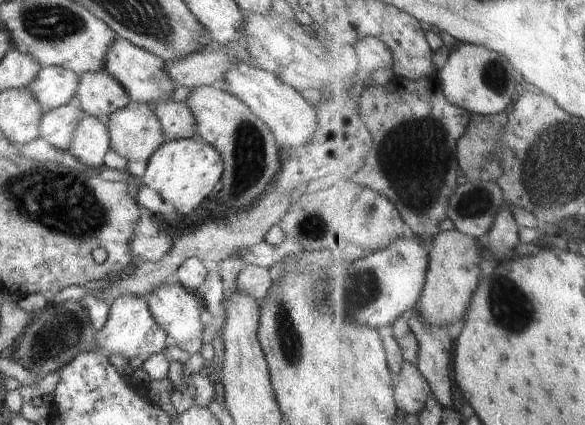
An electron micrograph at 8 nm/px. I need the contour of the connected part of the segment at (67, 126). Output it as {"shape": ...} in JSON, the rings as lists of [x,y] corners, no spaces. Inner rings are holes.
{"shape":[[[64,105],[44,112],[40,119],[40,136],[59,151],[68,152],[72,133],[82,119],[83,111],[72,105]]]}

